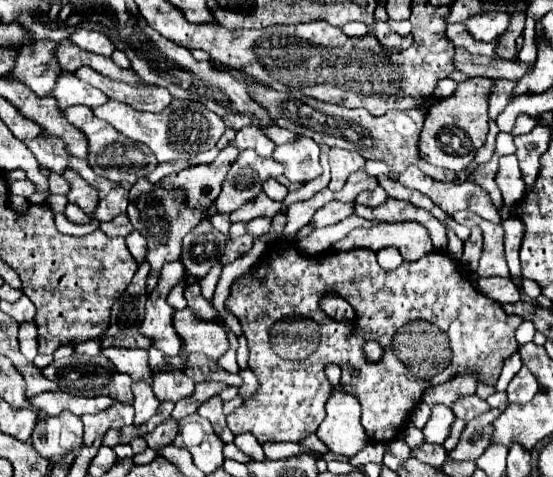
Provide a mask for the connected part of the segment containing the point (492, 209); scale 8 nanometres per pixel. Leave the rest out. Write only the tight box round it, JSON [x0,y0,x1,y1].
[398,166,500,222]

